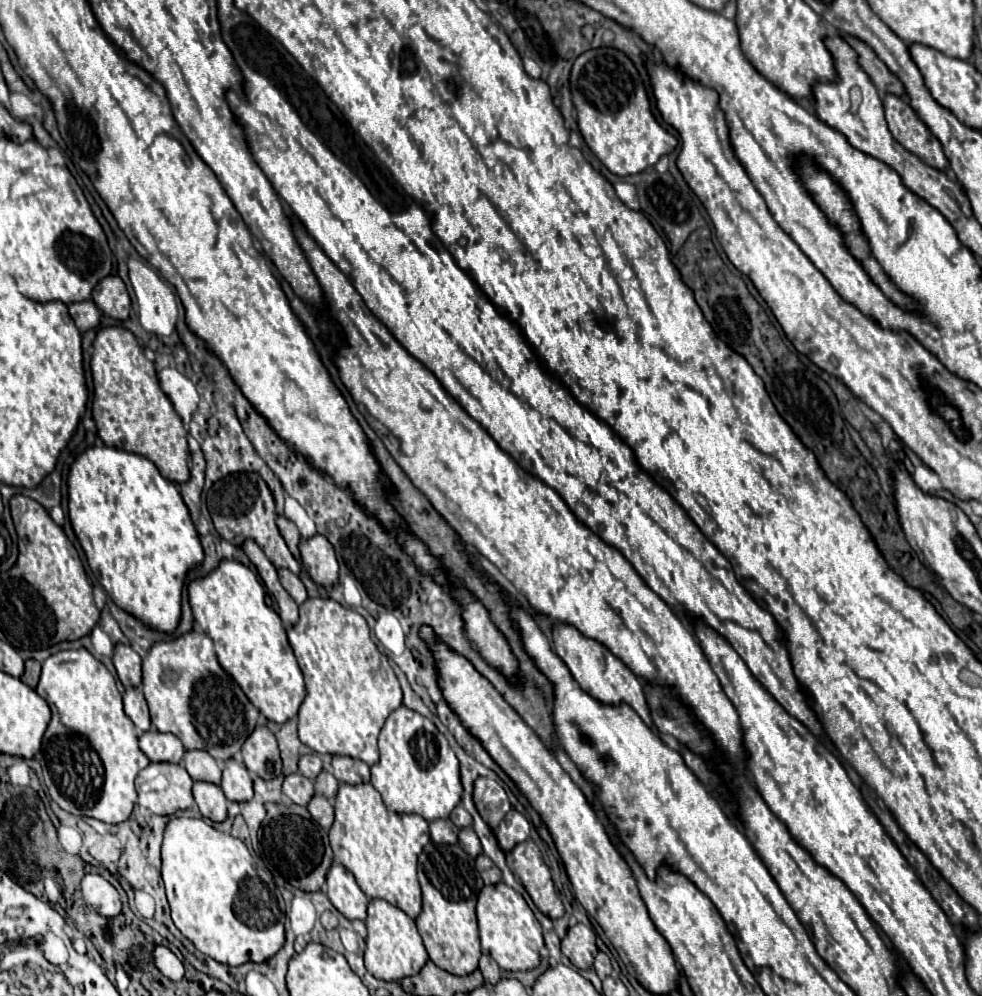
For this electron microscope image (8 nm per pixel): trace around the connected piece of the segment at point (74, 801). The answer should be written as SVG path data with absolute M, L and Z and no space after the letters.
M86 648L64 650L50 656L42 664L42 676L36 692L48 702L52 710L52 720L42 740L42 750L36 756L42 764L44 784L50 792L50 798L62 810L76 816L90 816L106 824L120 824L128 820L136 802L134 778L142 768L150 764L150 760L138 746L136 726L124 714L122 696L116 688L114 676Z

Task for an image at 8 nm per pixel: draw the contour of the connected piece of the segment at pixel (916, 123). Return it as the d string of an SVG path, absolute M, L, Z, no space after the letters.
M888 94L884 98L884 110L888 128L898 144L902 144L908 152L912 152L914 156L918 156L922 162L936 170L948 168L948 160L942 152L938 138L934 138L934 134L916 116L906 98Z

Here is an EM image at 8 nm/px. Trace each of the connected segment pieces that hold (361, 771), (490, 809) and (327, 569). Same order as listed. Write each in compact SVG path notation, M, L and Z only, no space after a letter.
M334 756L332 758L332 774L338 782L344 784L364 784L370 782L370 768L362 760L350 756Z
M478 778L474 782L474 804L482 820L490 828L498 828L498 824L510 810L510 802L504 788L496 780L490 780L490 778Z
M316 534L312 538L302 538L300 554L302 554L302 564L306 572L316 584L328 588L334 582L338 582L336 552L322 534Z

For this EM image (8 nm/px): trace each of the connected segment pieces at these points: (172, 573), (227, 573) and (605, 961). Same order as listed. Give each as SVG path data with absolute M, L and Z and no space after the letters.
M94 446L76 458L68 476L68 510L72 528L84 548L88 566L118 608L132 614L148 628L174 632L182 614L182 588L190 568L200 566L204 550L190 512L174 482L160 476L158 468L140 454Z
M222 560L214 572L188 586L194 620L214 640L220 666L238 682L260 714L276 724L284 724L298 714L306 698L306 686L284 624L266 606L264 596L266 592L255 572L236 560Z
M598 952L594 958L594 970L600 980L604 980L606 976L610 976L612 972L612 964L610 964L610 958L604 954L604 952Z

